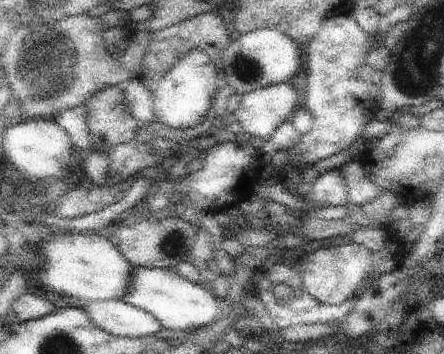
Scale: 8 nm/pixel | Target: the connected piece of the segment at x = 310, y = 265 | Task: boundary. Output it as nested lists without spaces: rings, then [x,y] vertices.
[[[351,242],[349,244],[320,247],[315,251],[302,251],[286,248],[279,256],[281,264],[297,268],[302,276],[306,291],[320,303],[340,305],[355,295],[358,286],[366,279],[373,266],[373,253],[366,246]]]

